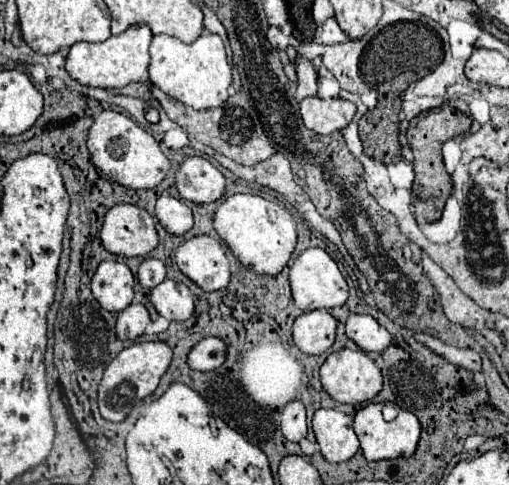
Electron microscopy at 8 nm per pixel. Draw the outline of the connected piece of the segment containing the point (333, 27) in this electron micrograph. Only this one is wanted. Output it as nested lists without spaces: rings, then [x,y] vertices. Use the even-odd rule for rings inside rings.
[[[328,19],[322,25],[318,37],[314,39],[314,43],[318,43],[318,45],[338,45],[338,43],[346,43],[346,41],[348,41],[348,35],[338,27],[336,19]]]

